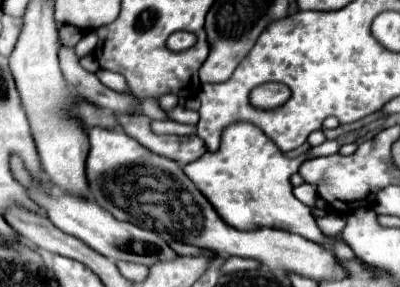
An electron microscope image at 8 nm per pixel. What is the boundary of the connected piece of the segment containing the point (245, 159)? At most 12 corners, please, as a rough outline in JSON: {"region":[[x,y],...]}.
{"region":[[258,127],[222,133],[184,173],[236,229],[278,227],[326,247]]}

